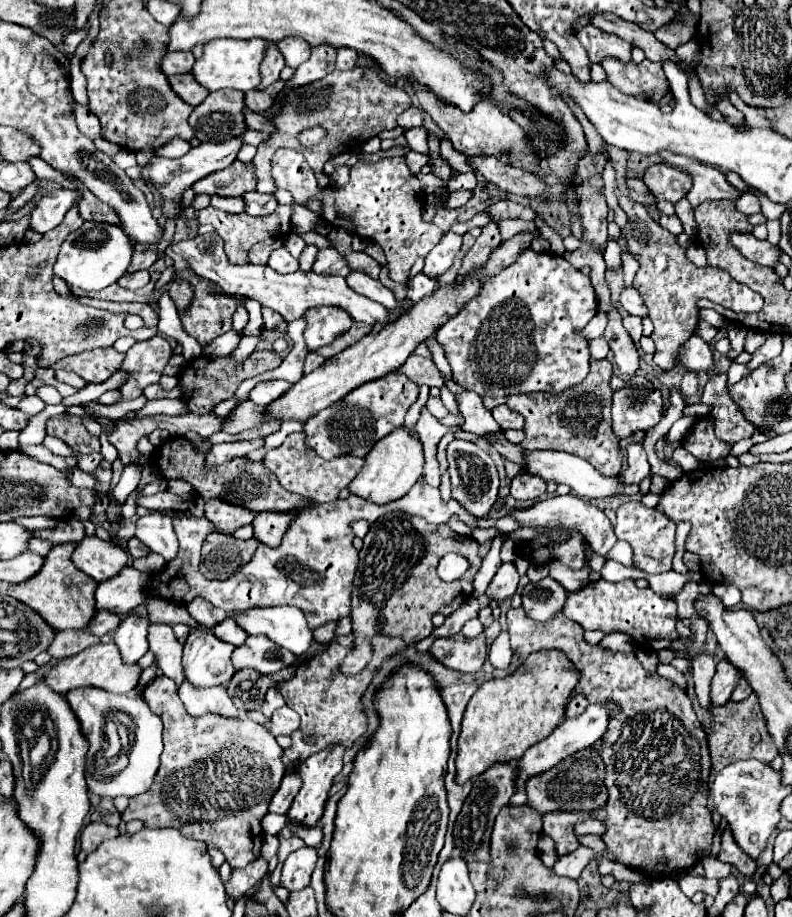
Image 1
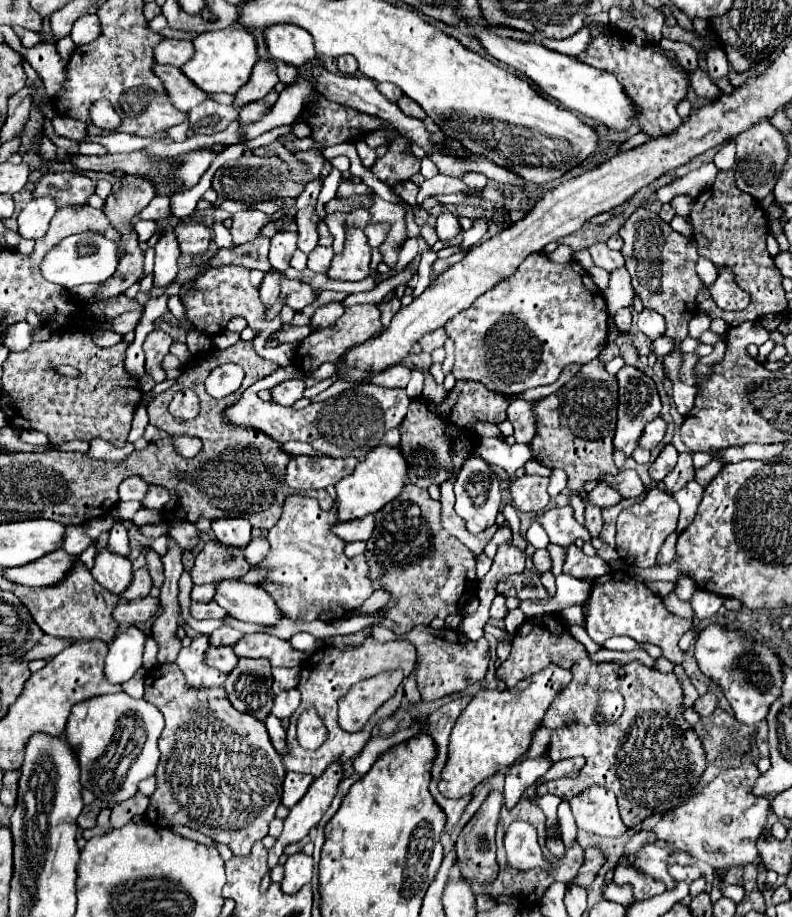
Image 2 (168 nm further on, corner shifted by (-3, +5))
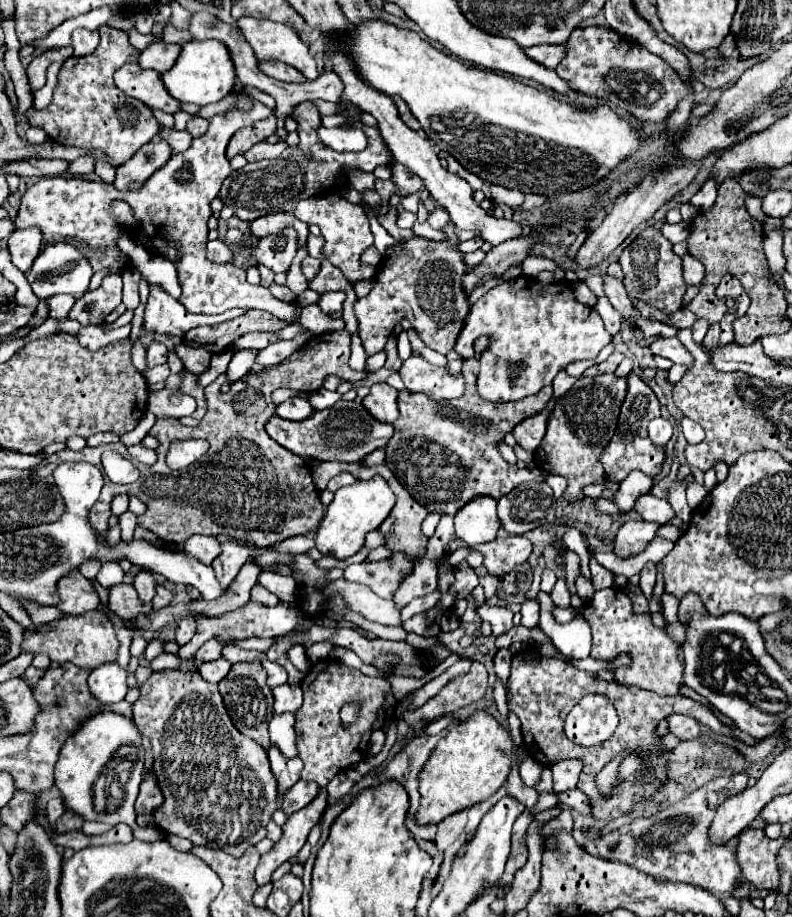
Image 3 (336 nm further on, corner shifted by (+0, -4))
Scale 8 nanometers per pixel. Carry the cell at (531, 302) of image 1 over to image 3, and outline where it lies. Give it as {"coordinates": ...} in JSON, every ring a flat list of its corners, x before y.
{"coordinates":[[524,275,504,281,472,305,454,349,464,359,474,357,474,341,480,335,492,339,492,345,480,353,478,393,486,401,520,401,536,395,568,363,596,359,612,343,612,335,604,329,600,315,574,299,570,283,544,285]]}

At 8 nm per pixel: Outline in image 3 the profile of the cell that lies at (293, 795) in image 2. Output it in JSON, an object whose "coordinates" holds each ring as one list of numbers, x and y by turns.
{"coordinates":[[298,781,298,783,284,795,282,811,284,811,286,815,292,815,292,813,300,811,302,807,306,807,318,793,320,793,320,789,316,787,316,783,312,783,312,781]]}

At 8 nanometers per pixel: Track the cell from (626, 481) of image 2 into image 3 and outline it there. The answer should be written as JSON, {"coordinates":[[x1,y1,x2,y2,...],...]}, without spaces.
{"coordinates":[[642,495,636,501,634,511,638,515,642,515,642,519,652,521,652,523,660,523,660,525,668,525,676,517,672,505,666,499,658,499,654,495]]}

